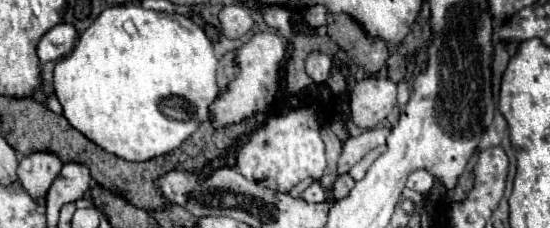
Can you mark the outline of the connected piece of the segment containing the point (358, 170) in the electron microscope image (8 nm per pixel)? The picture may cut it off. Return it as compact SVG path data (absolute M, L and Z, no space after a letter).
M378 146L378 148L374 148L372 152L368 152L360 162L354 165L354 167L350 170L349 175L357 182L364 178L364 174L366 174L366 170L372 166L372 162L382 154L386 150L386 146Z

